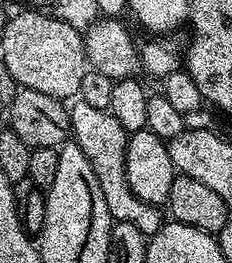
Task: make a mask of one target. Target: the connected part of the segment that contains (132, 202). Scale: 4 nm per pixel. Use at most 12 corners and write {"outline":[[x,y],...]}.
{"outline":[[69,107],[72,142],[103,189],[109,216],[146,237],[162,208],[127,185],[130,132],[109,110]]}

